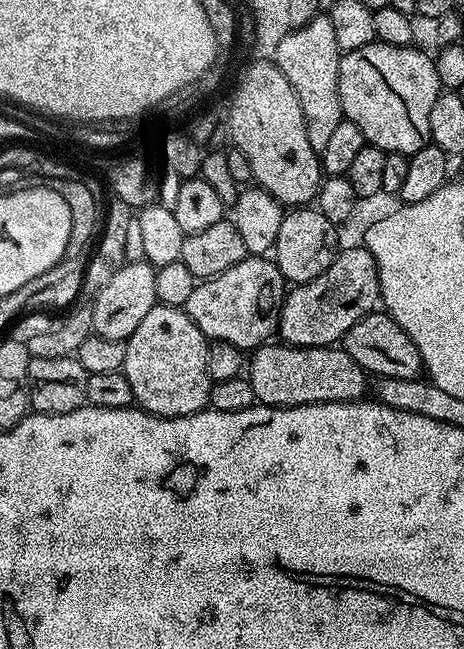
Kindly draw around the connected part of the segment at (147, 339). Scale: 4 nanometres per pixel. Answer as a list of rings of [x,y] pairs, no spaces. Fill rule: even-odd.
[[[157,303],[156,307],[142,318],[138,330],[126,342],[126,358],[123,373],[130,382],[130,390],[134,390],[134,401],[145,412],[153,412],[156,416],[189,416],[202,412],[209,407],[208,399],[214,381],[206,370],[209,341],[198,330],[183,307],[172,308],[168,304]]]

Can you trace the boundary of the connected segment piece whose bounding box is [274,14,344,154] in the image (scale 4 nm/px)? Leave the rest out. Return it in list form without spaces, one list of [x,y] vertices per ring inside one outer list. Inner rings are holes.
[[[318,14],[310,22],[293,27],[282,38],[274,57],[278,70],[286,74],[286,82],[290,82],[298,94],[298,102],[304,111],[310,134],[310,146],[314,146],[317,154],[323,152],[326,144],[330,142],[330,134],[338,127],[338,122],[344,119],[338,94],[341,55],[342,49],[331,15]]]

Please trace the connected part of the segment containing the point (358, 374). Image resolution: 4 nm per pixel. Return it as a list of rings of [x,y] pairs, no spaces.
[[[269,342],[253,351],[250,356],[250,367],[246,372],[249,382],[254,386],[254,394],[257,401],[261,404],[271,404],[274,408],[293,408],[294,406],[302,406],[303,404],[325,404],[326,402],[346,402],[347,400],[363,400],[365,399],[367,390],[370,388],[370,376],[365,372],[362,366],[358,366],[358,362],[354,362],[354,358],[350,358],[350,354],[346,354],[343,347],[329,346],[327,348],[293,348],[290,344],[283,342]]]

